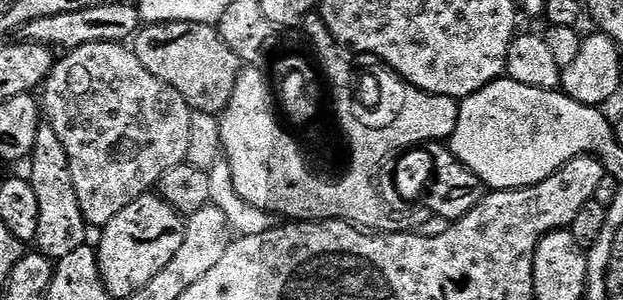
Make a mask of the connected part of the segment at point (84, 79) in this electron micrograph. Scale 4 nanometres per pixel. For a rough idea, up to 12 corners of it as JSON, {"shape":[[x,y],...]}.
{"shape":[[130,45],[41,87],[88,227],[187,161],[191,106]]}

